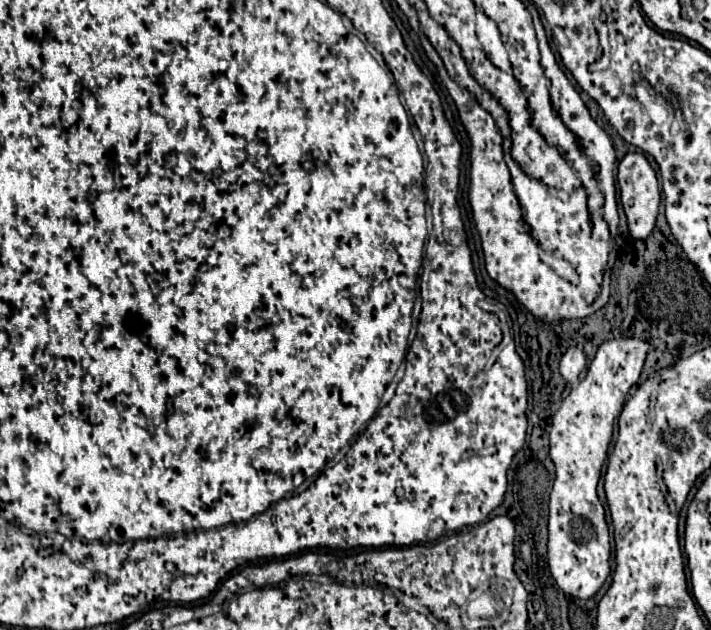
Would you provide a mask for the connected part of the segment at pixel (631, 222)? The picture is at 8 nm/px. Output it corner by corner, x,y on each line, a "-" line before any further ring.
634,152
626,154
618,166
618,186
620,186
620,200
624,206
624,212
628,216
628,226
630,226
630,236
636,240
644,240
650,236
656,216
660,210
660,188
658,188
658,178
650,162
646,160
644,154

